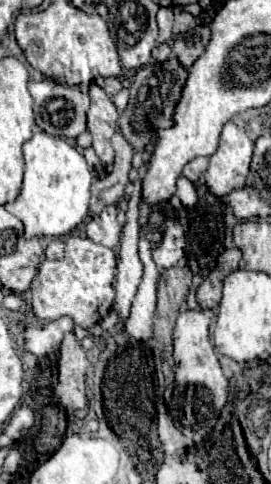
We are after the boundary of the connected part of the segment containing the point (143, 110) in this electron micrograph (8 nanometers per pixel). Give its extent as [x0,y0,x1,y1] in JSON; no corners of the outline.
[118,56,186,150]

